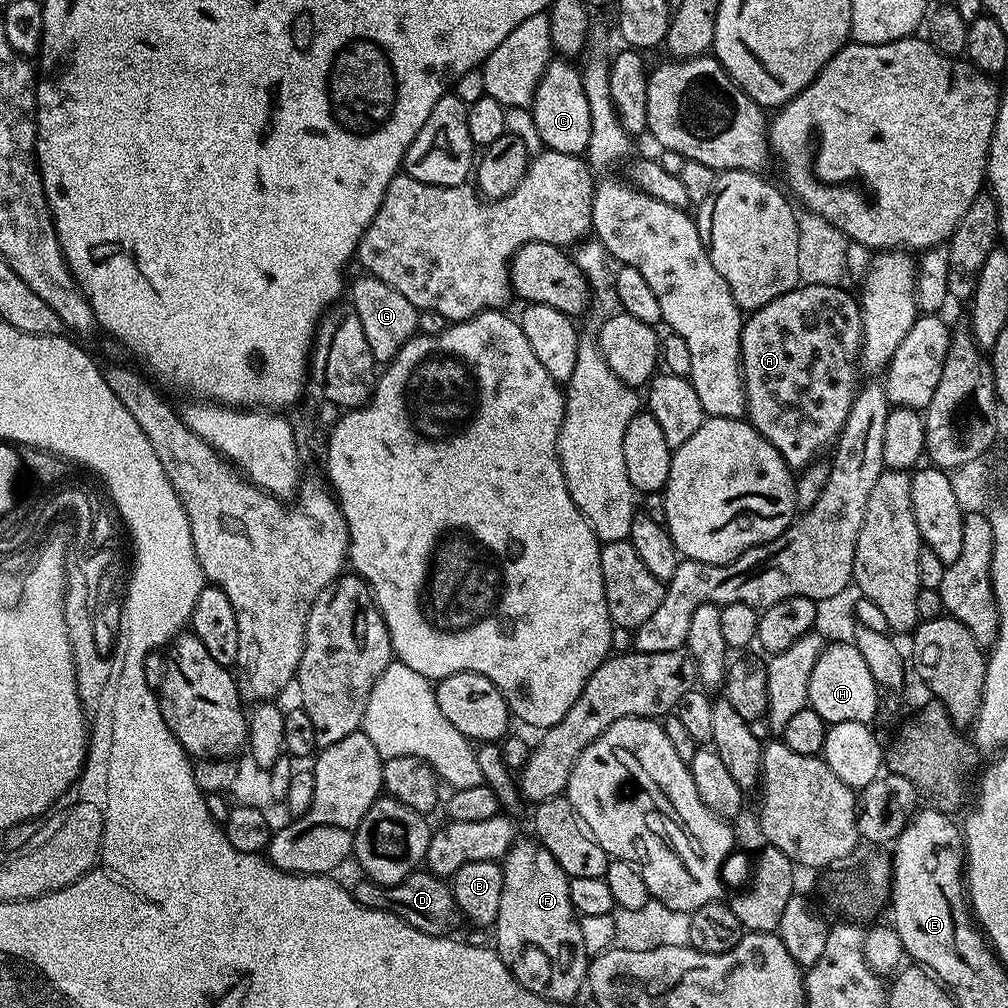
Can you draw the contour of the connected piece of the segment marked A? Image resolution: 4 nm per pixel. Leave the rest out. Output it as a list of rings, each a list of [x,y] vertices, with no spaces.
[[[800,284],[774,298],[774,302],[757,308],[744,321],[740,369],[744,372],[744,393],[748,403],[746,419],[762,438],[777,448],[792,470],[807,468],[835,445],[858,391],[856,372],[860,345],[864,342],[862,314],[859,299],[844,288],[834,284]]]

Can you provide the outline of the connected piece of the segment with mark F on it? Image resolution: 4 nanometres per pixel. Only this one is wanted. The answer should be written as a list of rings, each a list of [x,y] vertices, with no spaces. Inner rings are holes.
[[[521,839],[502,861],[502,906],[494,925],[496,953],[526,990],[560,1005],[585,991],[590,953],[582,946],[578,913],[571,904],[570,877],[554,862],[554,854],[535,839]]]

